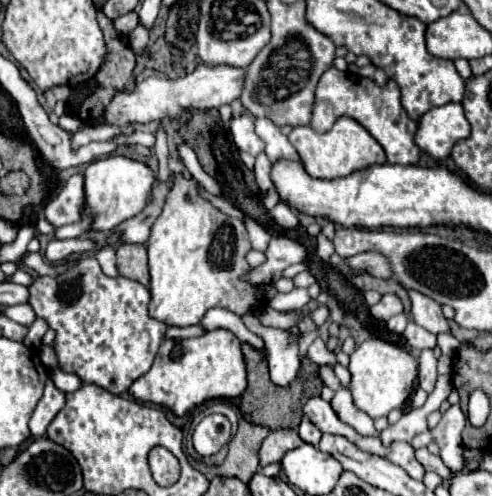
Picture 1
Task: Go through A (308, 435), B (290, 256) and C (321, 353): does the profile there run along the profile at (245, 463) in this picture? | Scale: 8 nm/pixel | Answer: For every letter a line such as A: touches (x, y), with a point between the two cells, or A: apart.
A: apart
B: apart
C: apart

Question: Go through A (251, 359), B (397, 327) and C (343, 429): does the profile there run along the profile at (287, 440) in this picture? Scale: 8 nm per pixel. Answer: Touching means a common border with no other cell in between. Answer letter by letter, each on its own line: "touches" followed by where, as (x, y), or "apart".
A: touches (282, 428)
B: apart
C: apart

